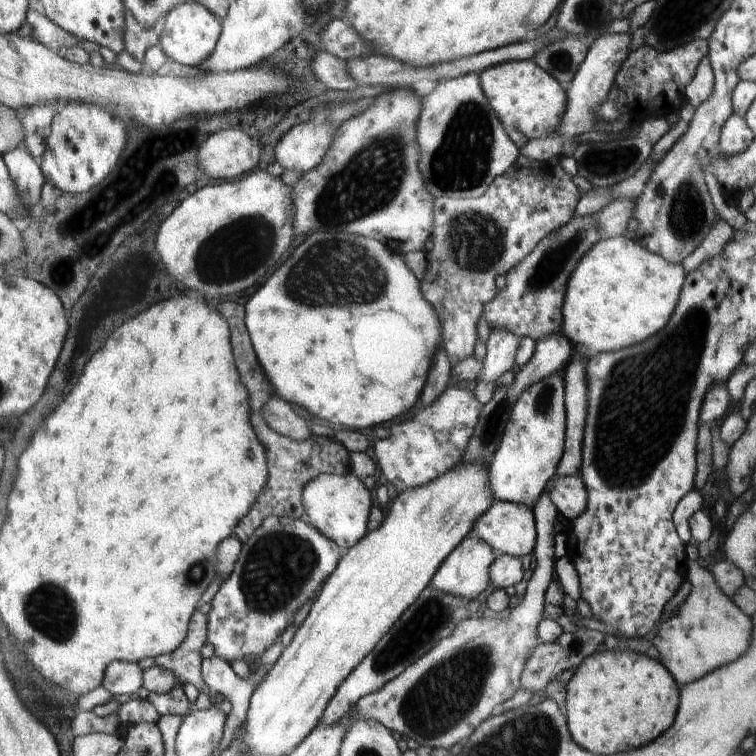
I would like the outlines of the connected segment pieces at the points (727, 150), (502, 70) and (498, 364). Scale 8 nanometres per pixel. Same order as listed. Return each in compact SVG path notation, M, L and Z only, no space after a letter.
M731 114L726 119L720 133L720 151L718 156L722 158L732 158L738 156L742 152L746 152L746 148L754 142L755 136L752 134L749 126L746 126L746 120L743 116Z
M513 60L479 73L482 92L504 126L513 126L528 140L558 135L568 104L566 91L557 80L532 61Z
M492 328L487 341L484 368L479 379L494 384L504 372L515 370L515 356L521 339L506 328Z

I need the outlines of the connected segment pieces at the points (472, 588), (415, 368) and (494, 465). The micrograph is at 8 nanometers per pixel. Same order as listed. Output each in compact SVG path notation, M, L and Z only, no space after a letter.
M470 533L438 567L430 585L440 592L452 594L452 596L458 596L458 598L468 598L469 600L484 598L490 590L490 566L496 560L497 555L486 542L476 537L476 534Z
M339 231L334 234L330 234L330 232L314 232L312 236L308 236L292 254L290 254L290 258L270 276L270 280L266 282L266 286L262 286L247 302L245 307L245 325L249 332L250 340L252 346L254 347L256 358L258 358L258 362L260 362L260 366L262 366L262 370L269 378L270 382L274 386L274 390L276 390L276 395L282 400L286 400L290 404L298 404L300 408L306 408L312 416L316 416L318 418L317 422L326 423L327 421L334 422L338 426L346 426L346 428L351 428L352 431L362 430L370 426L378 427L378 424L383 425L386 423L389 425L394 421L395 418L399 418L402 414L408 412L416 404L418 398L420 398L421 392L423 391L424 385L426 384L426 376L430 372L430 364L434 362L434 356L436 356L436 352L438 349L442 347L442 322L438 320L438 314L434 312L434 306L430 306L430 302L426 302L426 298L422 296L422 290L420 290L420 281L416 276L414 276L414 272L410 272L410 268L404 264L404 256L402 254L396 254L396 250L394 252L390 252L388 250L388 245L385 245L380 240L374 240L374 238L368 238L366 236L346 233L344 231Z
M552 372L522 390L514 403L509 423L489 462L490 490L494 501L512 502L534 509L546 483L556 474L565 451L566 429L565 380L561 372Z

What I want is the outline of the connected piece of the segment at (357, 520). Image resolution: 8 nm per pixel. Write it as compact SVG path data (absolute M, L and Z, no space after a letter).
M319 474L303 486L304 519L339 548L352 548L368 534L368 517L372 508L370 488L356 474Z

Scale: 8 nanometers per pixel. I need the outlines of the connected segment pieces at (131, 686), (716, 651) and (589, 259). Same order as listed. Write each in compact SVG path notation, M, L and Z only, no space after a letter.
M111 662L105 670L102 686L113 695L134 695L143 686L143 674L138 662Z
M701 561L691 563L688 578L692 584L690 594L679 607L676 616L670 616L649 637L652 647L658 651L660 662L676 678L680 688L694 682L694 680L700 680L704 674L708 674L708 672L712 672L716 668L726 666L728 662L738 660L744 654L744 650L748 650L748 644L750 644L750 638L752 638L752 620L750 620L750 617L746 616L732 602L732 599L720 590L712 572L704 570L703 567L704 563Z
M623 235L603 238L584 254L584 258L580 258L578 266L570 274L562 305L561 332L569 342L589 348L592 354L610 353L645 341L660 332L672 318L686 275L681 263L666 262L666 258L646 250L635 240Z

